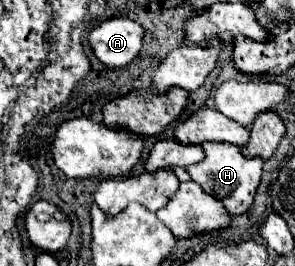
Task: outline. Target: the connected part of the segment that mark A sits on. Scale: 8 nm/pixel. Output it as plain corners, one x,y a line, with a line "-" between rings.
110,18
88,34
94,54
106,66
128,66
140,56
144,44
144,28
130,18

